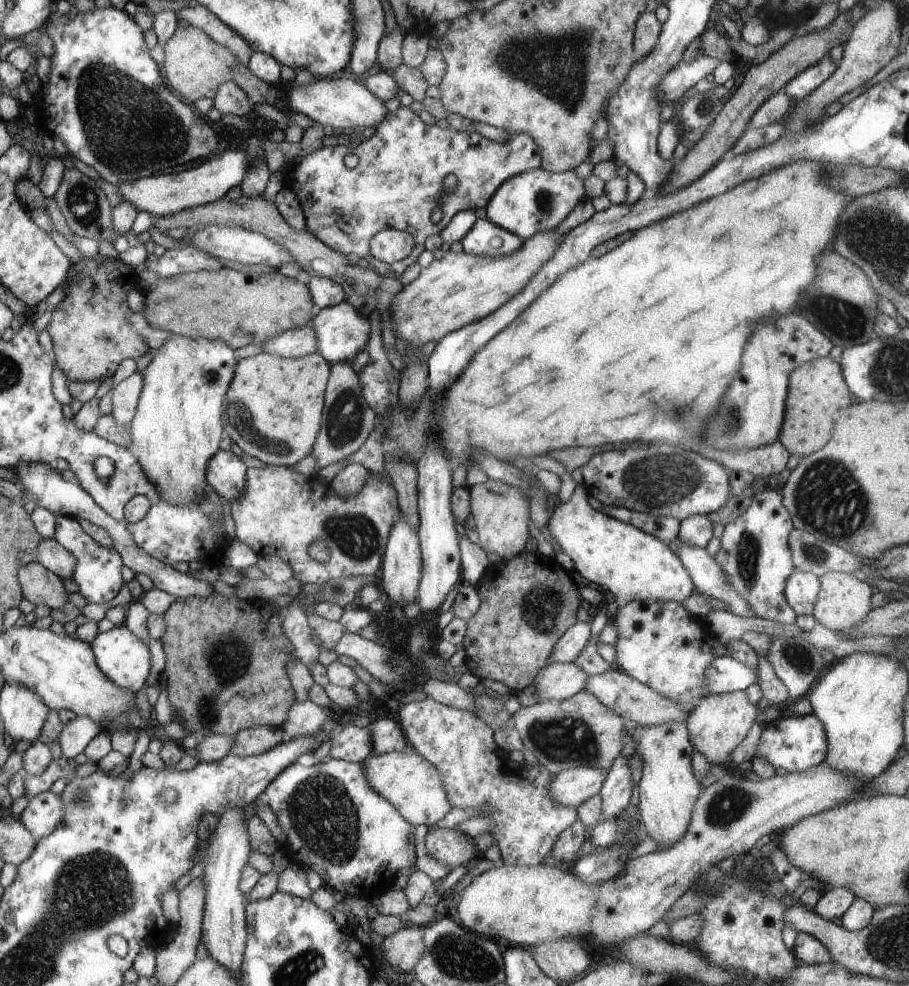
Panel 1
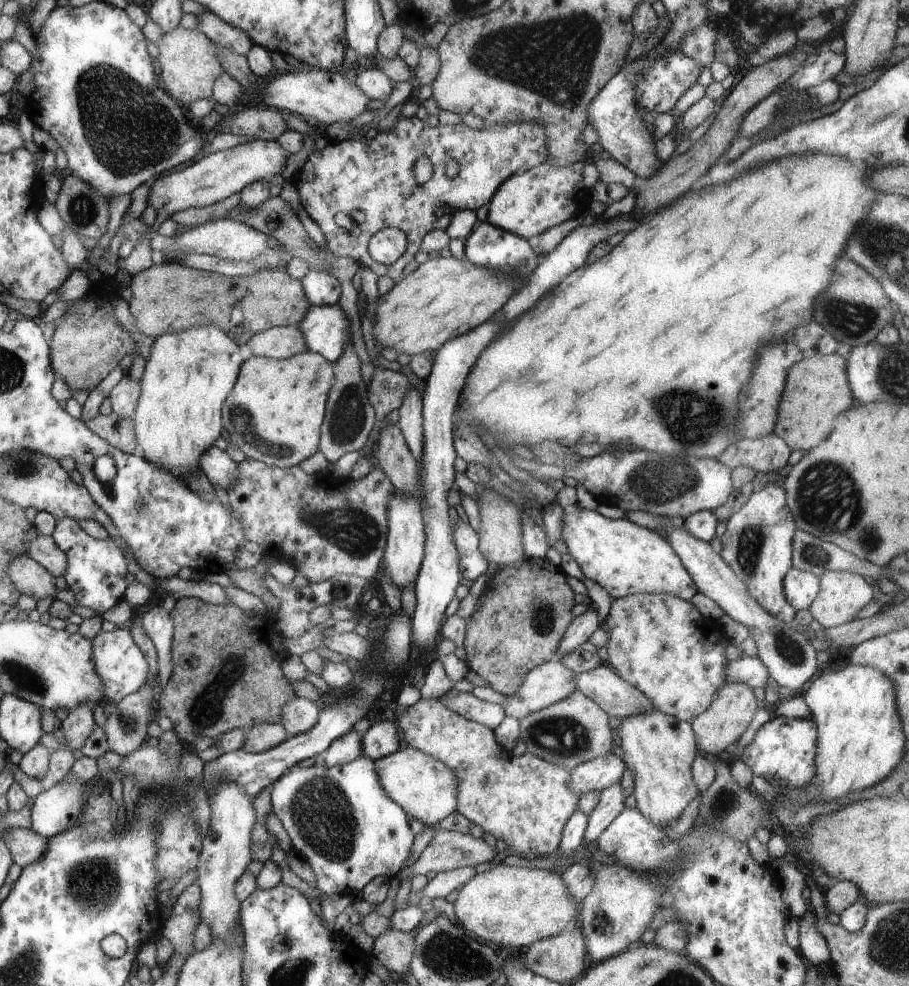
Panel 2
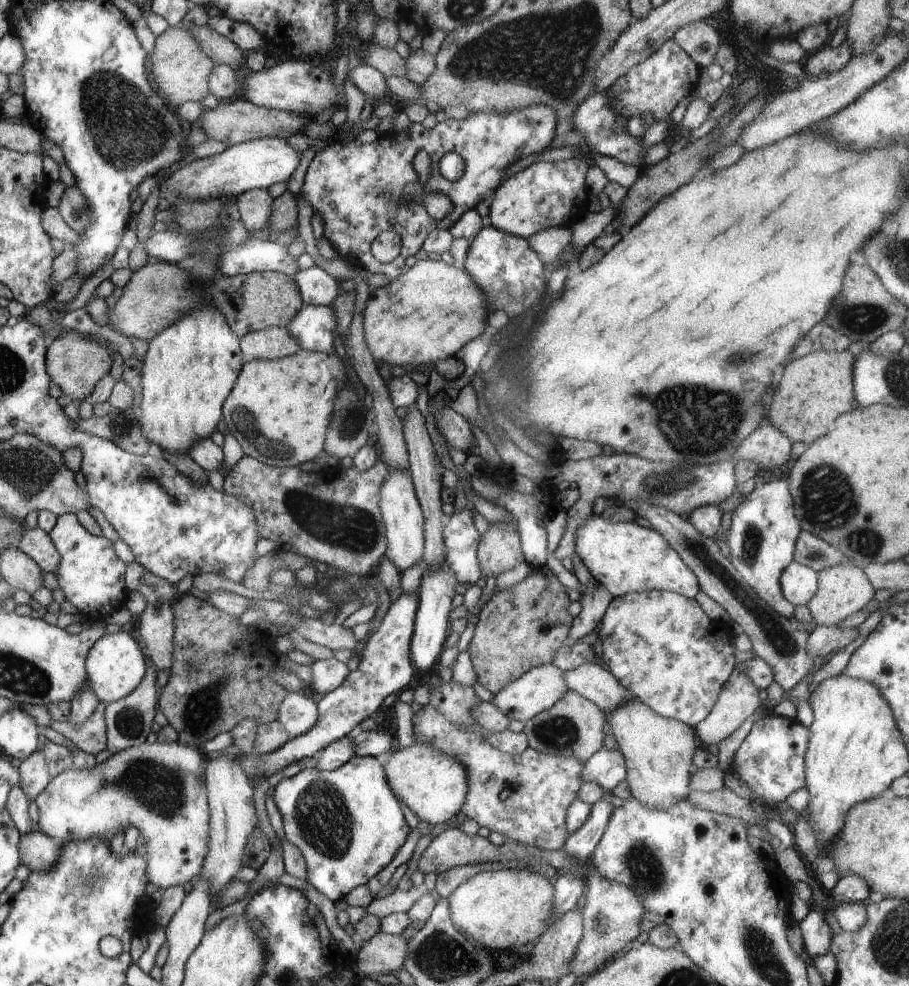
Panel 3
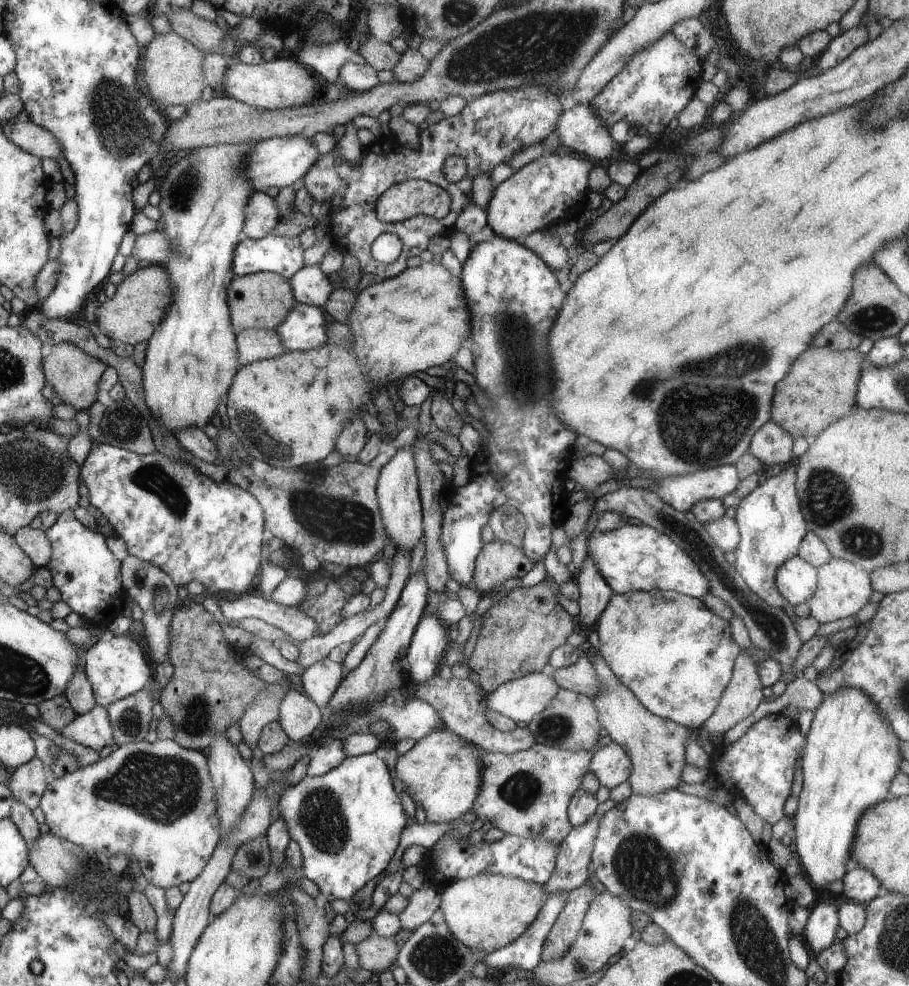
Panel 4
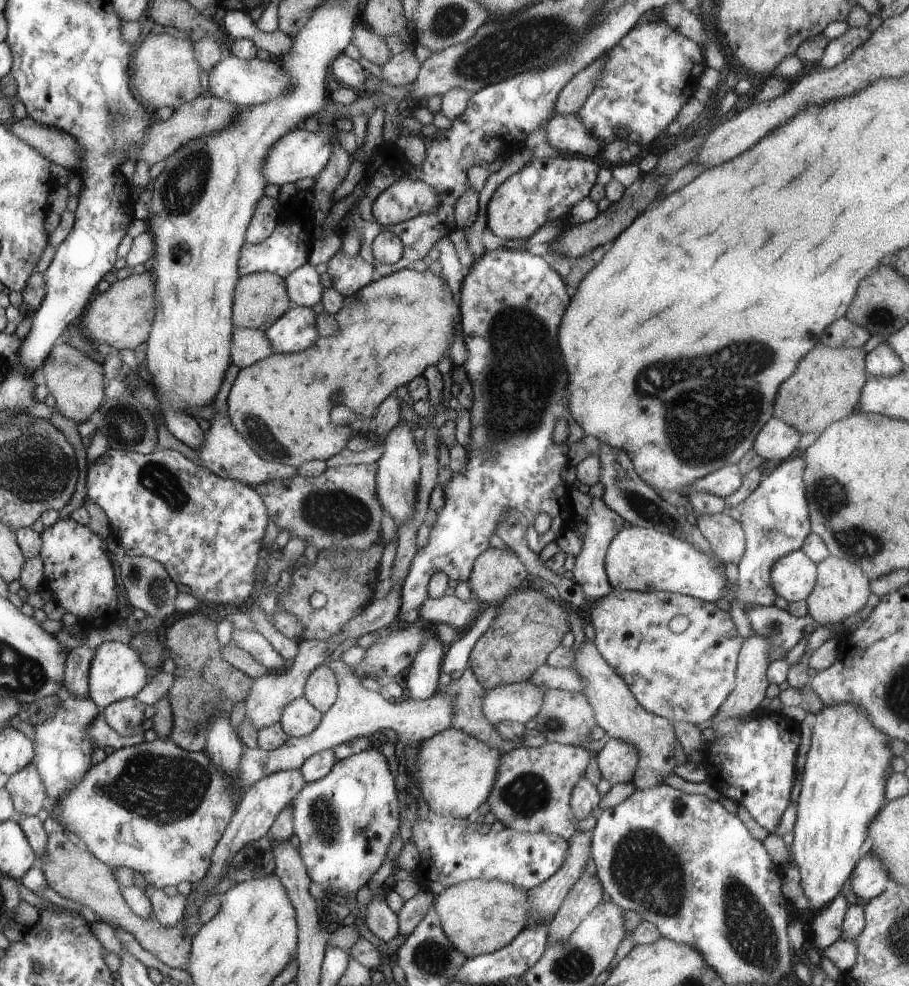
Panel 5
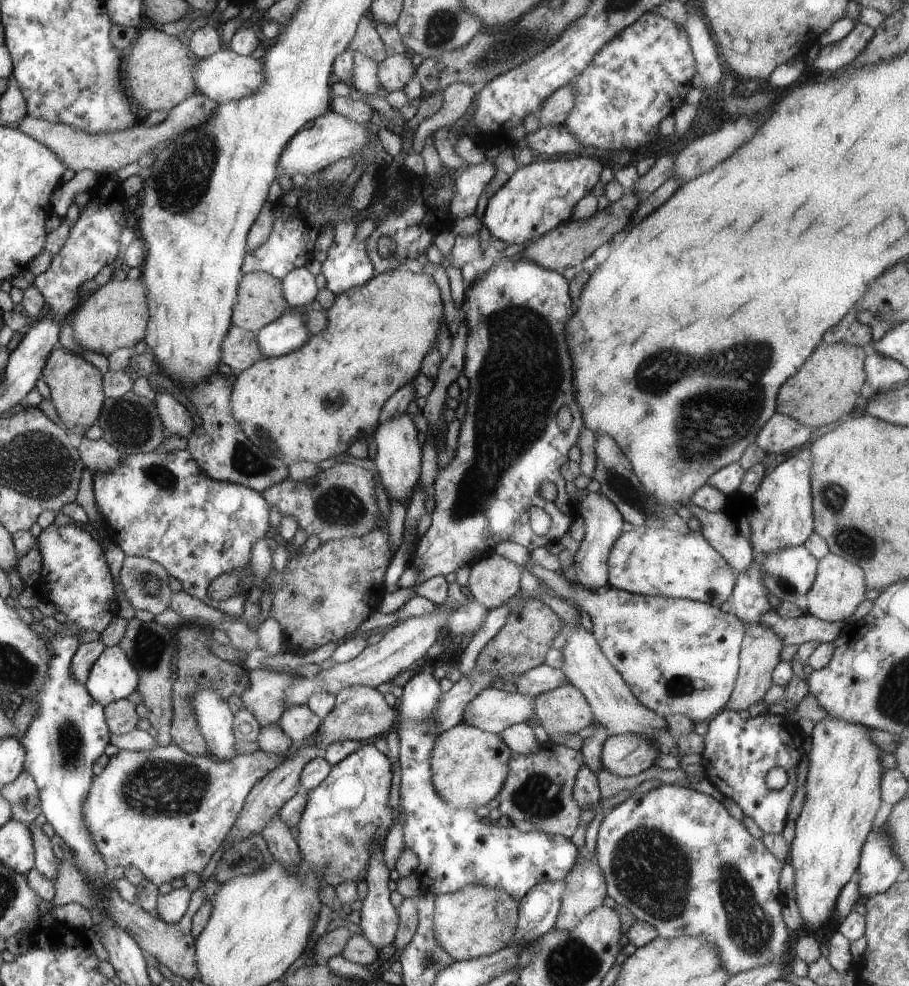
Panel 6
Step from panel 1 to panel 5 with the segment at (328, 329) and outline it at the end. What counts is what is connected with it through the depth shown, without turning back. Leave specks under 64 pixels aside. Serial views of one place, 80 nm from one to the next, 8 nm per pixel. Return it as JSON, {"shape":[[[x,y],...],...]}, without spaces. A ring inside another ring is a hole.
{"shape":[[[295,306],[265,330],[276,353],[295,353],[312,347],[321,338],[312,307]]]}

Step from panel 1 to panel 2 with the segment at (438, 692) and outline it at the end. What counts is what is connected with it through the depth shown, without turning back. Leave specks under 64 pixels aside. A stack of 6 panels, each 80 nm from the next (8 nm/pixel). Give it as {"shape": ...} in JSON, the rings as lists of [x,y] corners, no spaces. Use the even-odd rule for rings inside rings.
{"shape":[[[451,689],[446,694],[442,694],[438,700],[446,708],[450,708],[453,712],[470,721],[478,722],[478,724],[490,728],[493,732],[505,717],[503,705],[484,702],[472,693]]]}

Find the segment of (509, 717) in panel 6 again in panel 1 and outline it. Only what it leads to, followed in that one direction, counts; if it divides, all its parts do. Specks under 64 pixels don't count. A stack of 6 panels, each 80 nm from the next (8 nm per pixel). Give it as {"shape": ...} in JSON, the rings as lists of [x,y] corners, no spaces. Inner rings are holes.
{"shape":[[[554,663],[540,669],[532,680],[535,695],[542,701],[570,698],[584,691],[590,675],[576,663]]]}

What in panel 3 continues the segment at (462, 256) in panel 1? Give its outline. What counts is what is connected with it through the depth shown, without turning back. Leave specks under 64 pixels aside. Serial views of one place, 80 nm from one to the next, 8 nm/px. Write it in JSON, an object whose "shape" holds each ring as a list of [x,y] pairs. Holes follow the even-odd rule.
{"shape":[[[418,260],[384,288],[370,293],[363,311],[364,340],[375,364],[385,363],[395,373],[399,370],[415,370],[418,367],[434,366],[438,360],[456,357],[468,342],[486,334],[488,329],[488,302],[484,292],[470,280],[470,274],[458,263],[448,264],[442,260]]]}

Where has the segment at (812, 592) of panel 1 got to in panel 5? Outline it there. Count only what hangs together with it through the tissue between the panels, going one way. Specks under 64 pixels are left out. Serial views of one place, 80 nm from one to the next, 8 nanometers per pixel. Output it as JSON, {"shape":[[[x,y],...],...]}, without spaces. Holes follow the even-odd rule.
{"shape":[[[798,549],[774,563],[771,581],[776,594],[789,603],[805,601],[817,581],[817,564]]]}

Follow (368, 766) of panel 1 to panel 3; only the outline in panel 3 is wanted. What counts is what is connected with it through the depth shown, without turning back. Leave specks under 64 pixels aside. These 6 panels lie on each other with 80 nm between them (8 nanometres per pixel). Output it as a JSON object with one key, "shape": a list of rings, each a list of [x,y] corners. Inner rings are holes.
{"shape":[[[416,742],[409,748],[396,750],[386,762],[386,776],[390,776],[390,788],[396,797],[404,802],[418,819],[434,827],[445,824],[458,815],[464,800],[467,800],[468,772],[464,764],[440,752],[432,744]]]}

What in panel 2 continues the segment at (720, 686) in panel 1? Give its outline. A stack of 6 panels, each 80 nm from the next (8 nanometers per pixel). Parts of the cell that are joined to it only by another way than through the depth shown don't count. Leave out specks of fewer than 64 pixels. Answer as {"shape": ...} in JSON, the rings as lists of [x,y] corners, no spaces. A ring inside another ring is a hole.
{"shape":[[[746,656],[725,664],[725,678],[728,682],[742,682],[750,688],[765,688],[769,681],[768,669],[757,658]]]}

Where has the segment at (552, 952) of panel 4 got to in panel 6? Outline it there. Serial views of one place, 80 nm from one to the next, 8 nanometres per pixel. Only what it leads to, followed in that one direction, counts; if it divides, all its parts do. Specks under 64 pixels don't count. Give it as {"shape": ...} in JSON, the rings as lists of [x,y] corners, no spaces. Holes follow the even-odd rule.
{"shape":[[[578,856],[577,863],[572,867],[566,878],[566,888],[562,897],[561,907],[558,918],[554,923],[554,929],[557,931],[570,931],[587,914],[590,914],[595,908],[602,906],[604,898],[607,896],[607,884],[600,866],[598,866],[595,856],[589,859],[586,856]]]}

